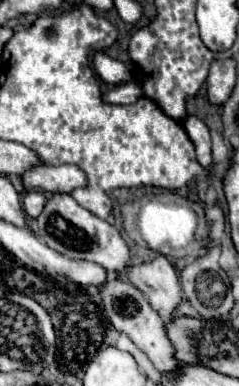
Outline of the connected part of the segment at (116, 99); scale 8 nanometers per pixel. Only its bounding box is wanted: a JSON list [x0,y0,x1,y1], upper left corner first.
[103,82,143,104]

